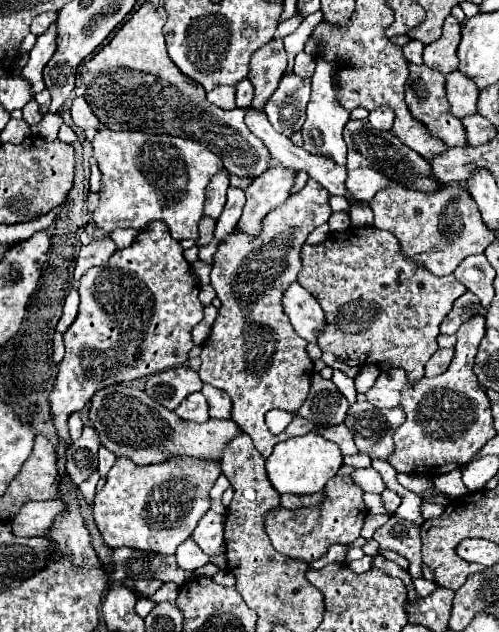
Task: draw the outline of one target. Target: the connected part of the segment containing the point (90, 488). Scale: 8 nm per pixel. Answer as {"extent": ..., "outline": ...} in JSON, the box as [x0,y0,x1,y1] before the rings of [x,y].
{"extent":[78,472,100,502],"outline":[[[94,472],[86,482],[82,482],[78,488],[82,490],[82,494],[86,496],[86,500],[88,502],[92,502],[94,500],[94,494],[96,494],[96,482],[100,480],[100,474],[98,472]]]}

